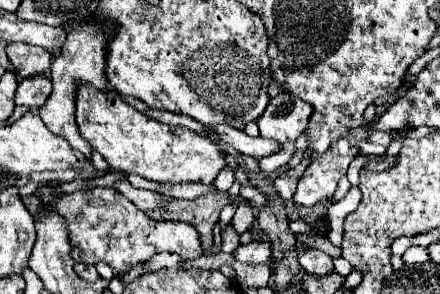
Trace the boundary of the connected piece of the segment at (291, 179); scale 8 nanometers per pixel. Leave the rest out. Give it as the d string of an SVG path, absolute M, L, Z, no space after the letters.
M309 149L303 153L303 159L301 159L301 163L299 163L297 167L281 173L281 175L273 181L273 187L275 187L275 191L279 191L277 195L279 195L283 201L291 201L291 197L293 197L293 193L295 193L295 185L297 185L297 181L301 179L303 171L305 171L307 165L309 165L307 155L309 155Z

